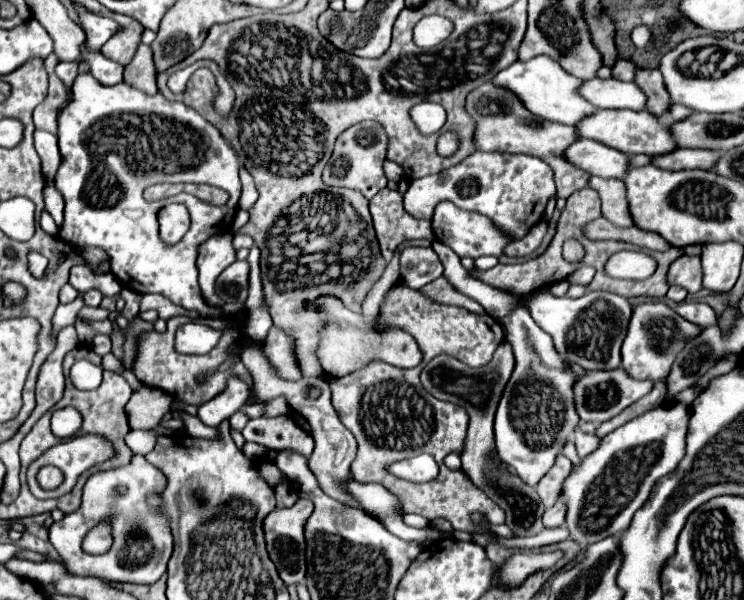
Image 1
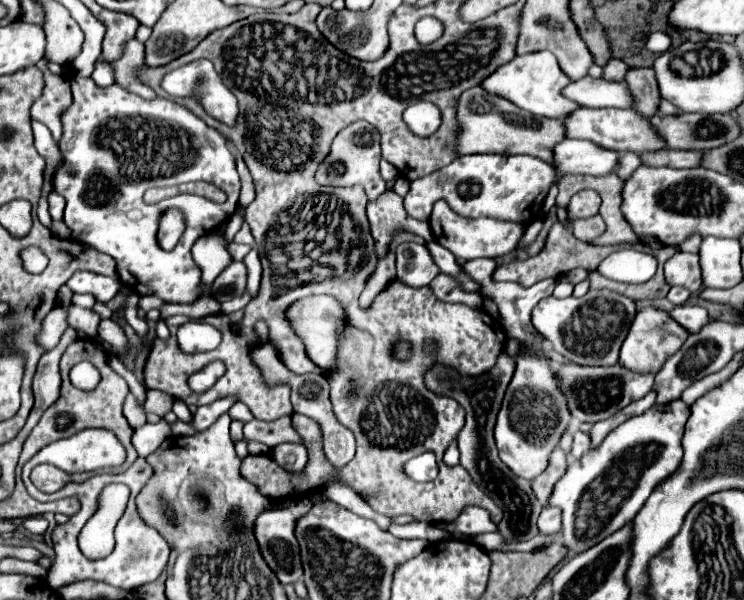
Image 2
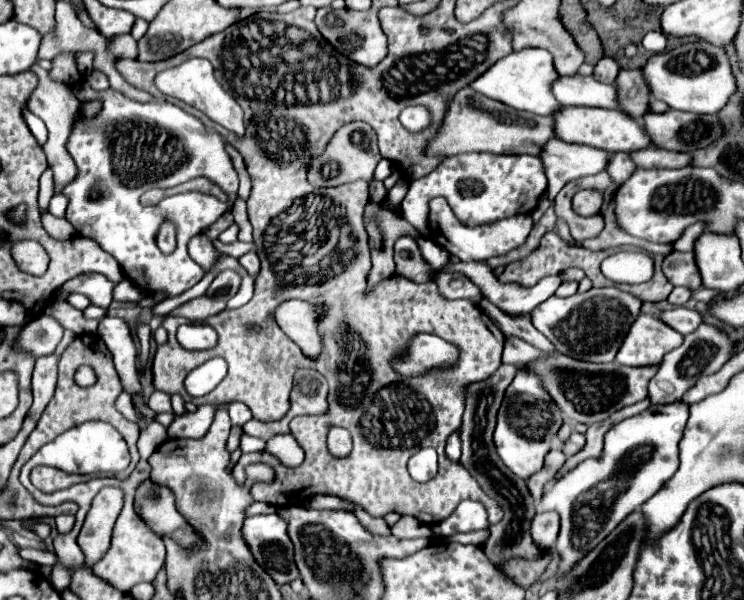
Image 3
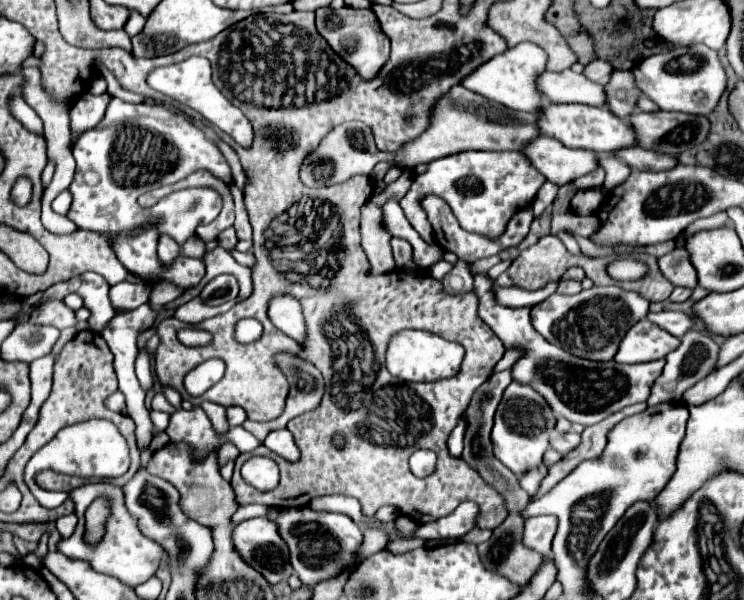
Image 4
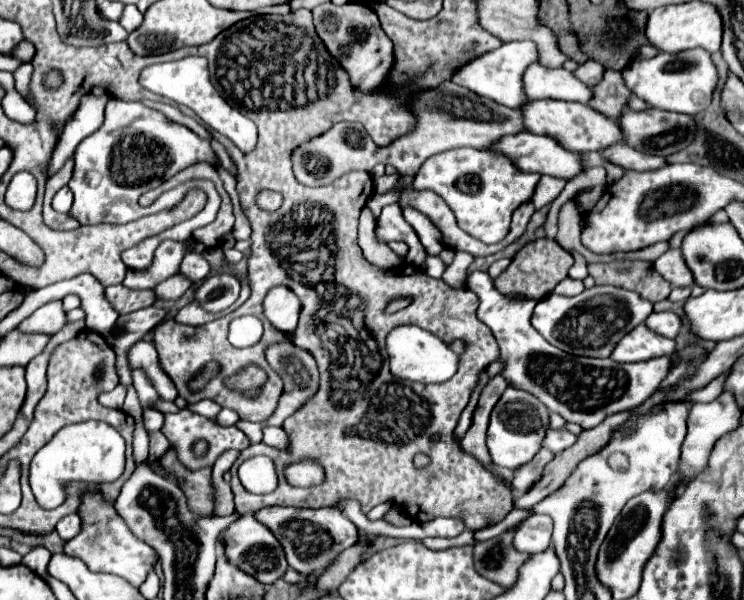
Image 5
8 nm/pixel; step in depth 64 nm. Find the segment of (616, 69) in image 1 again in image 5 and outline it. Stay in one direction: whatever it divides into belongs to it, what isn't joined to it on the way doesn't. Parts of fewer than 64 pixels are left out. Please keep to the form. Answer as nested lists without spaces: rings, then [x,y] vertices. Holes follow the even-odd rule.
[[[588,60],[584,64],[580,64],[576,70],[574,70],[574,76],[584,82],[586,86],[594,86],[600,82],[600,76],[602,76],[604,68],[600,64],[596,64],[594,60]]]

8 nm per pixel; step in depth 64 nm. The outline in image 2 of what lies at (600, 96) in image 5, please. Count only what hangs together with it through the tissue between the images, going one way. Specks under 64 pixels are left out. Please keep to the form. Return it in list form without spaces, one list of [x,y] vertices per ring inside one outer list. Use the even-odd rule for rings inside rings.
[[[632,68],[626,72],[624,82],[628,84],[628,90],[634,98],[634,110],[644,118],[654,116],[660,102],[660,94],[652,68]]]

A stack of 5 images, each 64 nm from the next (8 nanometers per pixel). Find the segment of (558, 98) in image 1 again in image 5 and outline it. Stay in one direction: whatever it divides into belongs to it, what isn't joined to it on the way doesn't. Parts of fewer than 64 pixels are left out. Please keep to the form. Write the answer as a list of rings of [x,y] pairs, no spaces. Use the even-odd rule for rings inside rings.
[[[504,42],[500,48],[492,52],[484,52],[482,56],[456,68],[452,74],[452,82],[470,88],[478,96],[490,98],[508,108],[520,108],[526,102],[522,90],[522,72],[532,62],[536,62],[536,46],[532,46],[530,42]]]

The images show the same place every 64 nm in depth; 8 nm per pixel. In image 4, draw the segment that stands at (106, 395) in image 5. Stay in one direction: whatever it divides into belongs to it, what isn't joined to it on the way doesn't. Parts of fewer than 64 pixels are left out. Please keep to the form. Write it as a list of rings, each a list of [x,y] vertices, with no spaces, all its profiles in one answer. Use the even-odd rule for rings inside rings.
[[[116,390],[112,396],[108,396],[108,398],[106,398],[106,406],[108,406],[110,410],[114,410],[114,412],[126,414],[126,412],[124,412],[124,408],[126,408],[126,404],[124,404],[124,394]]]

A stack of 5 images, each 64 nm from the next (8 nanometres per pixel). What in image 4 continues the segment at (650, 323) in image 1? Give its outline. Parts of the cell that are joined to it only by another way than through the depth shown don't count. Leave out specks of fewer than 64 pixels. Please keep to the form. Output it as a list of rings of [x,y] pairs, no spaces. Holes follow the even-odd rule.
[[[644,318],[640,320],[640,324],[634,324],[634,328],[628,330],[624,340],[620,342],[620,348],[614,360],[620,364],[660,360],[668,352],[676,350],[678,344],[680,344],[678,338],[668,336],[668,332],[664,332],[662,328],[656,328],[652,322]]]

